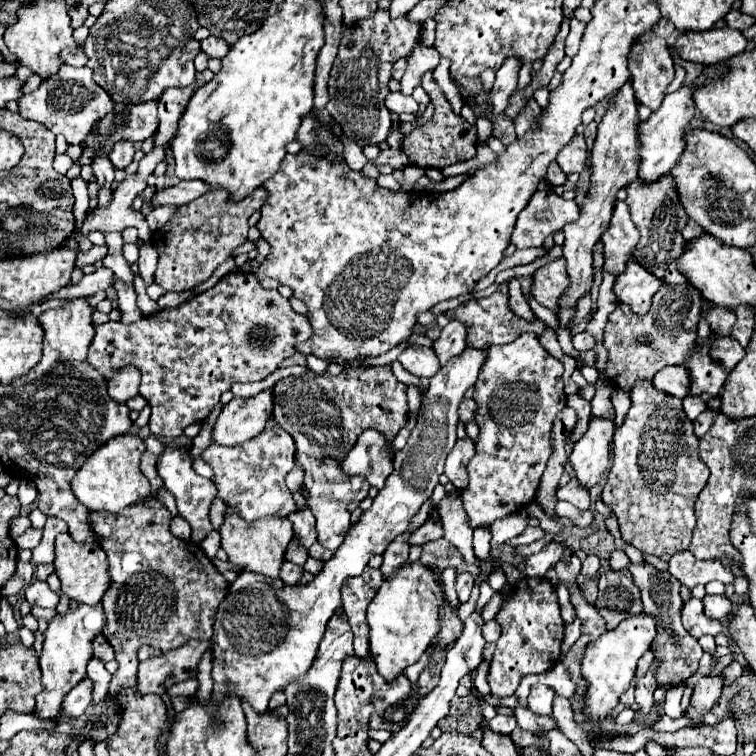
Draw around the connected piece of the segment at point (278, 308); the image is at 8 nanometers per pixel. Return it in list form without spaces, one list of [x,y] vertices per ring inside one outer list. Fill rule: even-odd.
[[[229,272],[213,288],[193,296],[189,302],[183,302],[177,308],[159,310],[157,314],[141,318],[135,324],[105,322],[95,326],[95,332],[97,334],[89,346],[87,362],[107,378],[115,376],[125,366],[135,366],[141,372],[139,394],[151,406],[149,430],[155,436],[169,438],[181,436],[183,428],[189,424],[203,422],[219,404],[221,394],[235,382],[257,382],[273,374],[285,358],[297,352],[297,342],[305,342],[309,336],[313,336],[309,320],[297,314],[289,300],[279,294],[279,290],[265,290],[255,276],[243,272]]]

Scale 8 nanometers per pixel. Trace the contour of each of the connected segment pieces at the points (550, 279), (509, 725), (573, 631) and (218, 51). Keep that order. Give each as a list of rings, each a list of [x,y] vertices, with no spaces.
[[[559,258],[559,260],[539,268],[533,274],[531,294],[545,308],[559,312],[561,296],[569,290],[569,284],[571,284],[571,280],[569,280],[569,274],[565,272],[565,260]]]
[[[497,714],[493,720],[489,720],[489,728],[497,734],[503,734],[503,736],[509,736],[517,726],[517,720],[513,716],[501,716]]]
[[[576,617],[576,619],[569,625],[565,626],[563,646],[561,646],[561,654],[567,652],[567,648],[574,644],[580,637],[581,634],[581,620]]]
[[[209,36],[207,40],[203,40],[201,42],[201,50],[205,52],[205,54],[209,54],[211,58],[225,58],[227,54],[229,54],[229,50],[231,50],[231,46],[225,42],[225,40],[221,40],[221,38],[217,38],[217,36]]]

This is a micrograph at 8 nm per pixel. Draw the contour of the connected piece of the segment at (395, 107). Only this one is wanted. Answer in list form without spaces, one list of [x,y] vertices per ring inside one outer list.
[[[389,92],[387,98],[385,98],[385,106],[391,110],[391,112],[417,112],[419,110],[419,104],[413,100],[413,96],[405,96],[401,92]]]

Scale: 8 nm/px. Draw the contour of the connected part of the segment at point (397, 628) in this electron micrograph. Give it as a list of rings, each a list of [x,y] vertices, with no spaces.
[[[419,560],[413,564],[405,562],[399,570],[383,580],[383,586],[377,590],[377,596],[367,608],[367,624],[371,628],[369,652],[375,656],[381,676],[393,680],[423,656],[427,646],[441,630],[439,614],[443,604],[445,592],[441,590],[433,572],[429,572]]]

